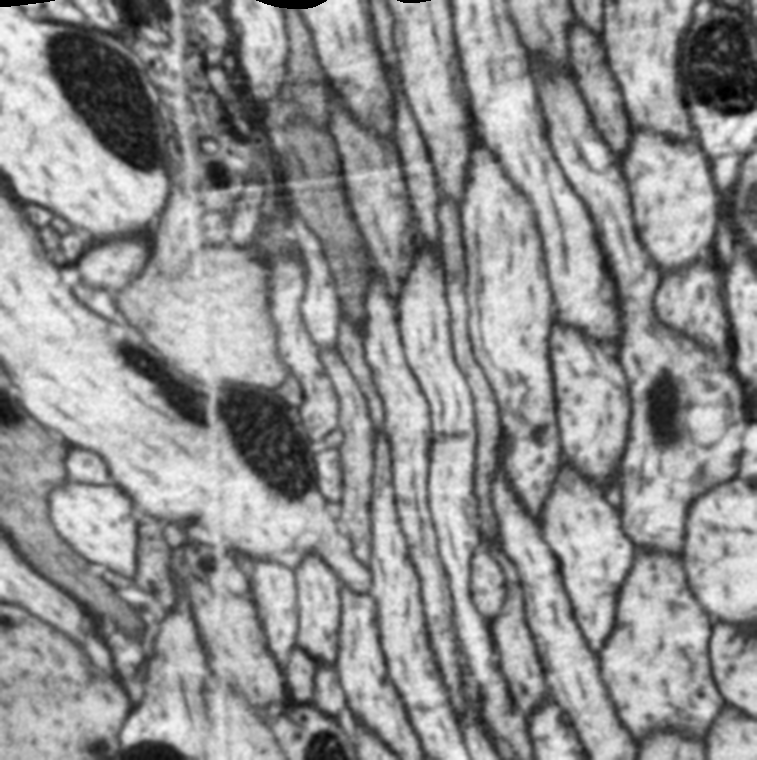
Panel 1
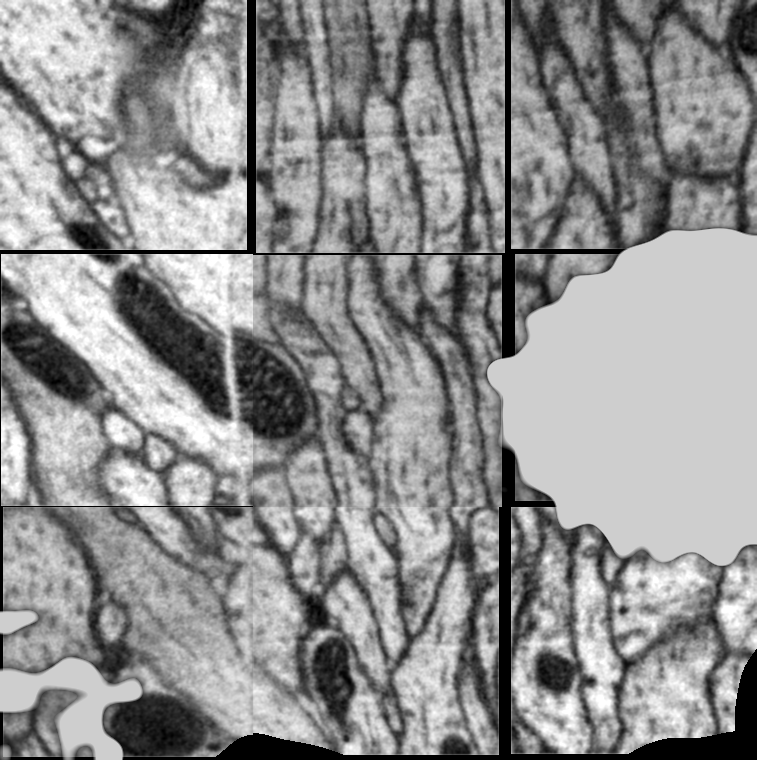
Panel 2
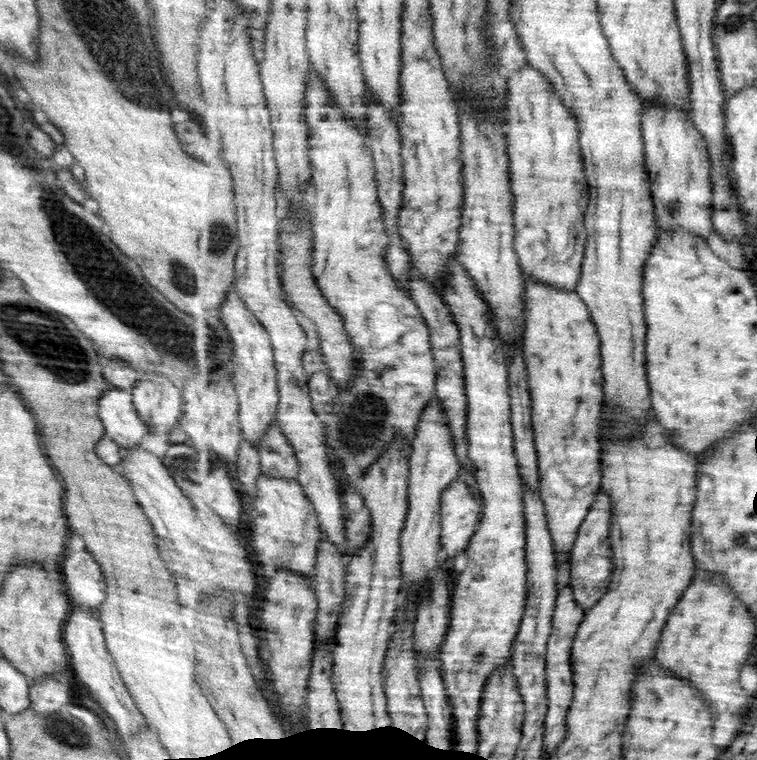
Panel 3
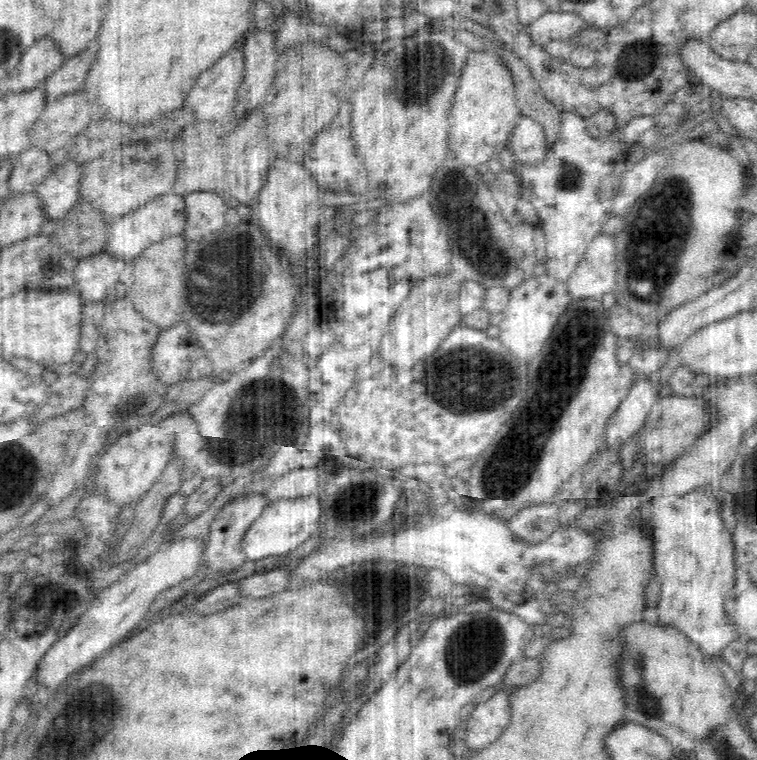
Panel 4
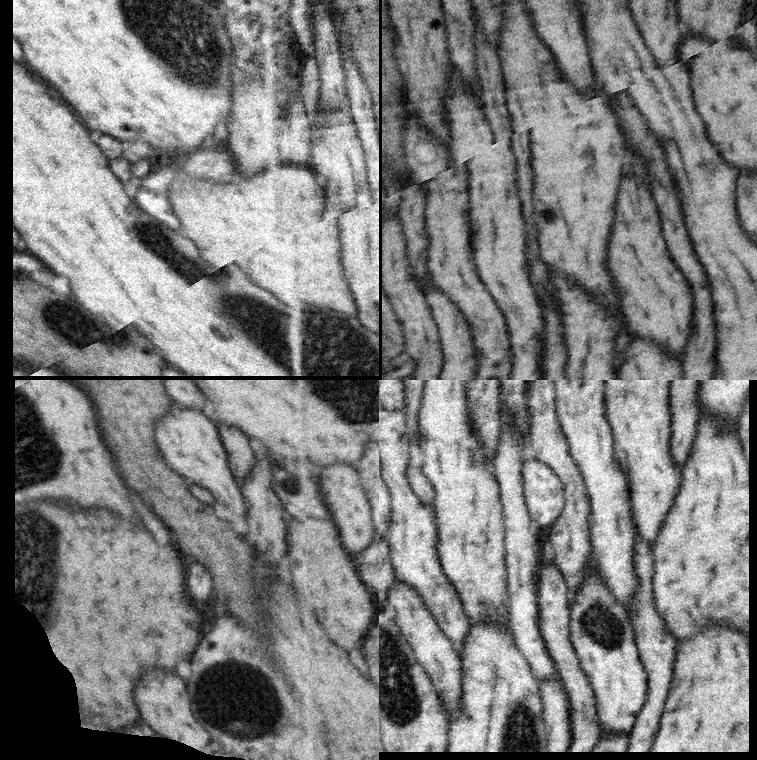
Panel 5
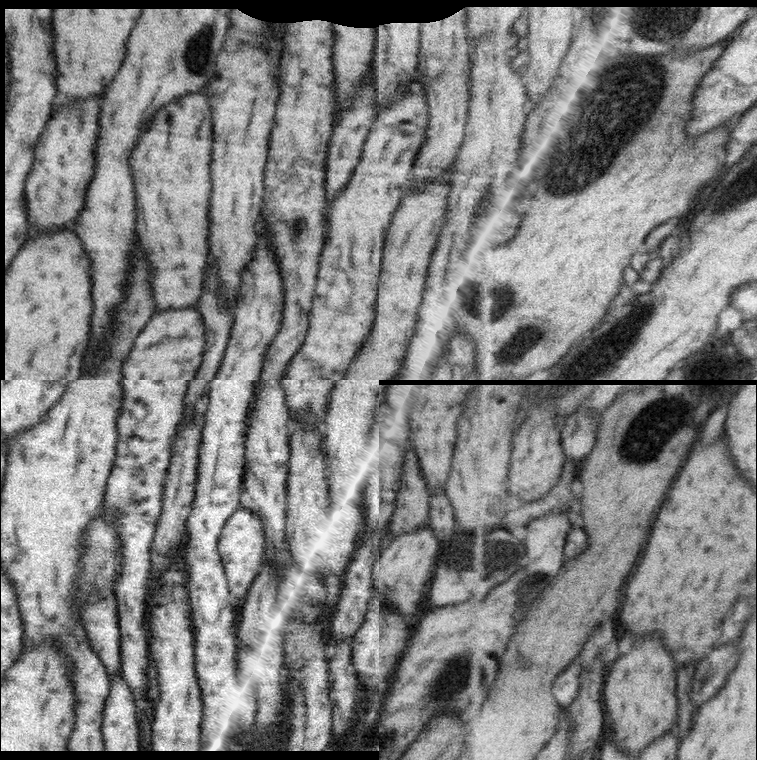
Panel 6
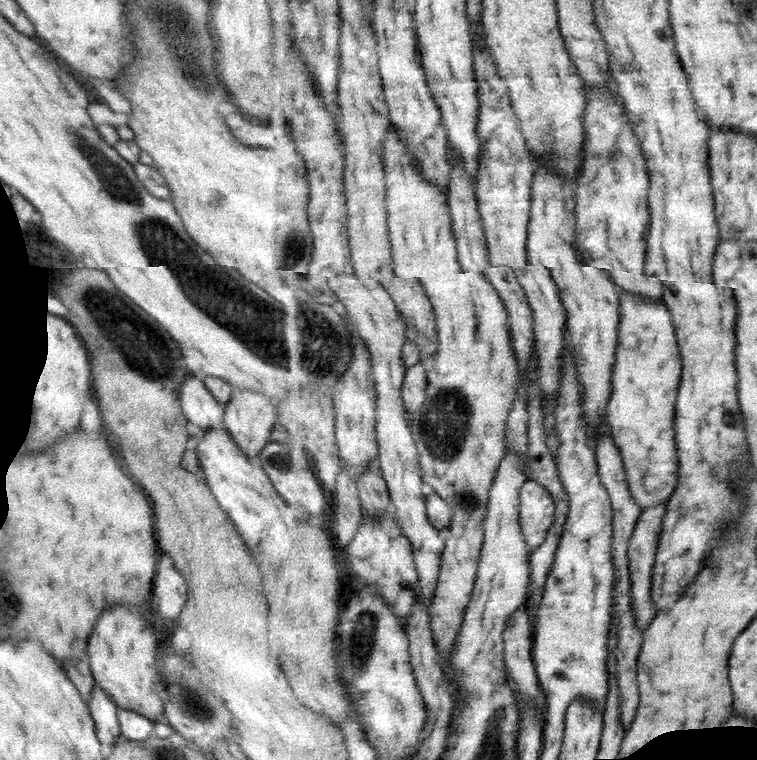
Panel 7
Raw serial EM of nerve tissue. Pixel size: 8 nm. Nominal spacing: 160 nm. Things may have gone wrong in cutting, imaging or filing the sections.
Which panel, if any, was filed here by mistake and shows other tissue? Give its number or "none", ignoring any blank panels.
4

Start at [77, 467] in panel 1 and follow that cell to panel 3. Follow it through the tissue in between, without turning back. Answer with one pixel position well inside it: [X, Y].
[117, 414]

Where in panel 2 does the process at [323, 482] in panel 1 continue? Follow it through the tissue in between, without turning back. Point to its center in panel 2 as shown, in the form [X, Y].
[359, 430]

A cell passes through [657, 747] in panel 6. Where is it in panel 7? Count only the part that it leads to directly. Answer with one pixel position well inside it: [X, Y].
[104, 713]

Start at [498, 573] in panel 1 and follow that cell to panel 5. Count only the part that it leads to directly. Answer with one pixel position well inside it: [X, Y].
[544, 492]

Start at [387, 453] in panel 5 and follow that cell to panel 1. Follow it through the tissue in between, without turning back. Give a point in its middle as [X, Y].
[362, 667]

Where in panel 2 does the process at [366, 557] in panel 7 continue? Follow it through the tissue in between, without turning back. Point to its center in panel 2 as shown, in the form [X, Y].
[347, 602]

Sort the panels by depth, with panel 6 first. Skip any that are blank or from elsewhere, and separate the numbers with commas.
6, 3, 7, 2, 5, 1

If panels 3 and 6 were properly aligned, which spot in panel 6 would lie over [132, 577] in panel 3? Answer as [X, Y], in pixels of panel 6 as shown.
[541, 669]

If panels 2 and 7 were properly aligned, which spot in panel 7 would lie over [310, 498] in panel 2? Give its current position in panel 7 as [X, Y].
[359, 457]

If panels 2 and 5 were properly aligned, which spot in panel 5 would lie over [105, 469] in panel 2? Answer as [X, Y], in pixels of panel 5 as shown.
[179, 441]

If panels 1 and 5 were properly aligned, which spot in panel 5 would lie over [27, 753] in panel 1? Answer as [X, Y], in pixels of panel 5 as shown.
[110, 675]

